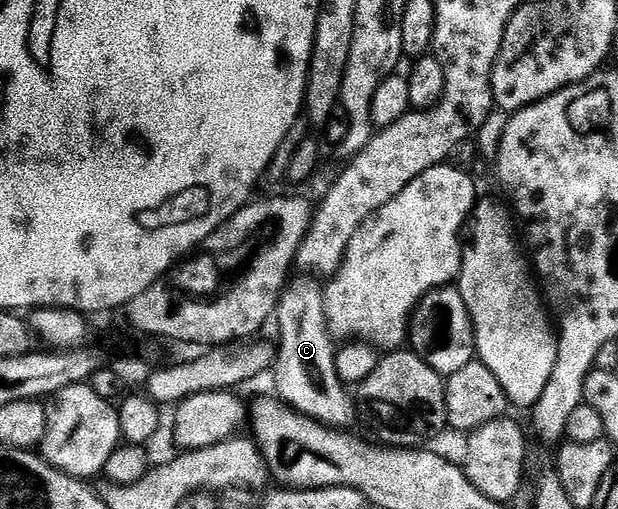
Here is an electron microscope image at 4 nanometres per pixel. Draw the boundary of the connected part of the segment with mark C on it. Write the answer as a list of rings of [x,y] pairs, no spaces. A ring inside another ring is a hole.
[[[300,280],[304,281],[297,285],[289,284],[280,294],[280,302],[276,304],[274,326],[280,332],[280,350],[276,357],[274,353],[274,364],[270,369],[272,381],[276,384],[274,393],[301,417],[309,417],[320,425],[344,431],[352,421],[354,397],[347,393],[349,390],[335,367],[338,345],[328,329],[324,290],[311,280]]]

